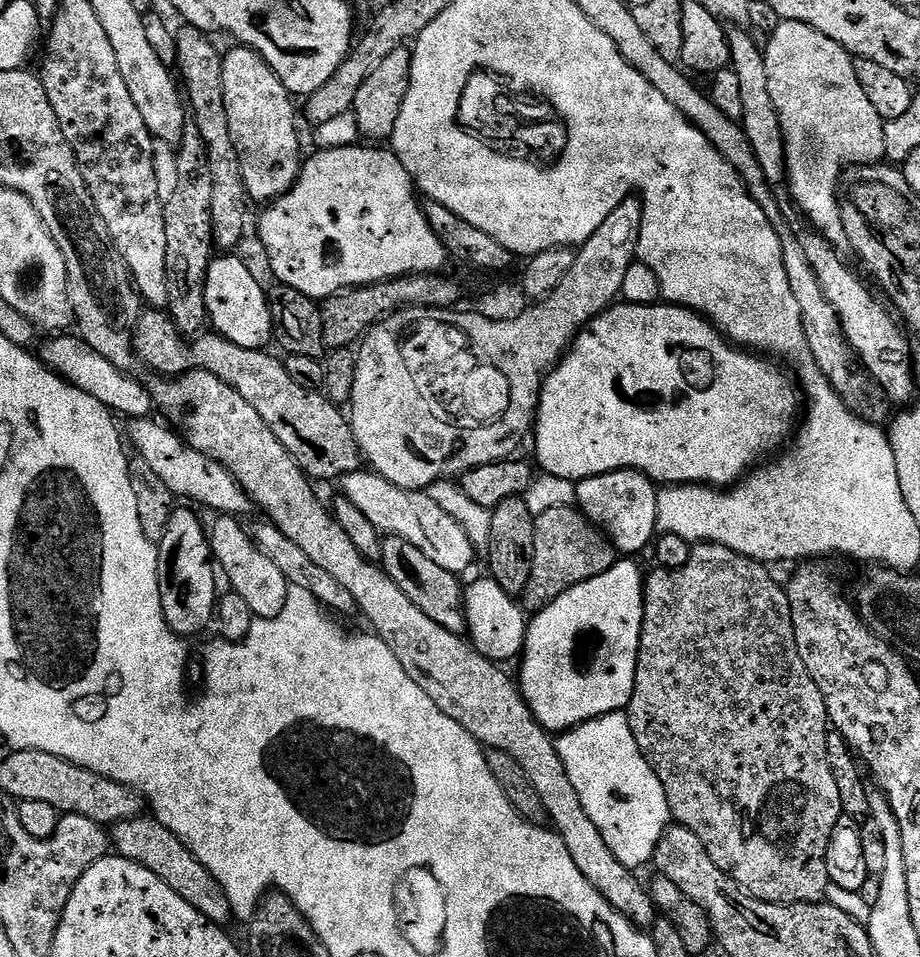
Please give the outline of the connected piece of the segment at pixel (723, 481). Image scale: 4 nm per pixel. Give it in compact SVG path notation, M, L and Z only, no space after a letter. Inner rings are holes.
M617 302L608 309L607 312L598 314L589 322L585 328L579 332L576 339L572 341L571 348L564 353L560 358L559 364L543 377L540 385L540 404L536 408L536 418L534 421L534 440L536 436L536 460L535 463L541 464L543 471L550 475L556 475L558 478L564 478L575 482L582 481L584 479L590 479L591 476L604 475L607 472L622 471L624 469L632 469L636 472L642 472L645 476L648 476L653 482L660 486L679 486L682 484L703 484L705 486L732 486L737 483L745 474L752 471L757 467L760 455L771 457L777 450L784 444L784 439L791 437L794 432L794 425L796 420L796 392L798 396L798 388L792 385L792 380L779 368L779 363L773 362L771 359L765 358L760 354L753 354L751 351L745 350L731 342L725 337L721 336L703 316L699 316L696 312L691 312L688 308L678 308L674 304L667 302L661 302L659 304L625 304L623 302Z

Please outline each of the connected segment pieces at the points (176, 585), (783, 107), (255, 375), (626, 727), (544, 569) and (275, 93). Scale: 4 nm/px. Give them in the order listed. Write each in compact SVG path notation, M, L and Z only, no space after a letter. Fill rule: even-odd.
M188 506L175 509L170 518L170 524L166 528L166 534L158 545L162 610L168 625L181 638L198 635L208 623L213 623L217 615L216 576L218 580L218 572L213 564L210 532L206 524L203 524L191 510L193 511Z
M781 20L780 25L770 33L767 40L768 48L766 46L763 49L763 56L765 60L766 78L769 79L770 99L774 104L774 110L778 112L778 122L782 128L782 138L784 139L786 188L792 191L793 202L804 211L805 218L812 223L809 225L815 231L819 232L824 239L829 240L834 246L847 245L848 239L846 238L846 230L842 222L842 210L840 209L842 203L842 177L849 169L876 166L885 159L886 138L884 137L884 126L886 122L878 114L878 110L874 110L874 105L871 104L870 98L866 98L866 90L862 90L862 85L858 82L856 60L841 44L834 42L830 38L826 38L826 34L818 34L818 30L814 30L802 22L794 22L793 20Z
M149 307L139 313L136 330L132 334L134 356L139 363L141 360L150 371L156 372L152 374L160 378L179 378L185 372L203 370L214 374L226 386L238 390L238 394L242 394L242 398L246 398L246 402L250 402L250 406L254 406L254 410L258 410L258 414L262 414L262 422L266 422L266 426L270 426L270 430L274 430L274 438L278 438L278 442L282 442L282 446L286 446L286 450L292 455L294 462L298 462L300 469L313 481L336 479L339 481L341 477L349 476L351 472L361 471L360 447L354 438L354 430L349 417L345 413L343 416L340 413L343 411L333 404L323 391L298 386L298 382L294 382L294 378L290 378L290 374L286 374L283 363L271 356L271 351L243 348L230 342L225 336L208 335L197 335L189 342L184 333L176 329L176 323L167 311Z
M623 711L611 712L561 732L556 740L556 749L562 758L562 766L566 766L570 786L574 786L586 814L590 814L590 822L598 826L598 834L602 834L606 846L610 846L614 858L633 870L639 870L643 864L651 865L658 842L670 827L672 811L666 802L666 790L662 790L662 782L658 782L658 774L654 774L650 762L640 753L627 715Z
M575 507L548 510L536 517L534 526L534 566L530 574L530 582L522 597L522 604L529 613L540 612L554 598L562 598L566 590L586 582L590 578L598 578L598 574L606 574L616 565L618 552L613 544L597 528L583 512Z
M232 46L223 57L222 90L226 94L226 118L230 118L230 138L234 138L234 150L238 150L238 162L242 162L248 199L264 206L279 200L300 178L302 155L294 97L252 48Z

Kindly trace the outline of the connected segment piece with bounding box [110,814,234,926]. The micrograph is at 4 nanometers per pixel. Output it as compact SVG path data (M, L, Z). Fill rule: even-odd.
M151 815L135 816L133 820L123 820L120 824L111 825L110 844L115 855L126 858L130 862L138 862L138 866L150 870L150 874L158 874L158 878L162 878L162 882L166 882L166 886L170 886L170 890L178 894L178 898L190 902L190 906L194 906L194 910L198 910L198 914L202 914L210 923L221 926L233 923L230 898L226 898L226 890L218 886L218 878L214 878L214 874L210 874L210 870L206 870L206 866L202 866L198 858L194 858L194 854L190 854L190 850L186 850L186 846L178 842L178 838L174 838L174 834L170 834L170 830L166 830L166 826L162 826Z

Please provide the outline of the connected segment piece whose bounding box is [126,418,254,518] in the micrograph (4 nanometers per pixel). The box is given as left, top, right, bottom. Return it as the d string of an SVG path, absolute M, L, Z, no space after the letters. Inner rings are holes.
M156 418L128 420L126 440L131 447L132 444L136 447L135 455L146 460L147 465L162 478L163 485L171 490L176 498L191 502L193 505L201 504L202 507L209 508L212 514L240 518L243 517L243 512L253 511L252 501L248 499L239 482L232 477L230 470L226 470L226 466L194 450L179 431L173 430L167 423L164 424L159 424ZM188 500L193 500L193 502Z

